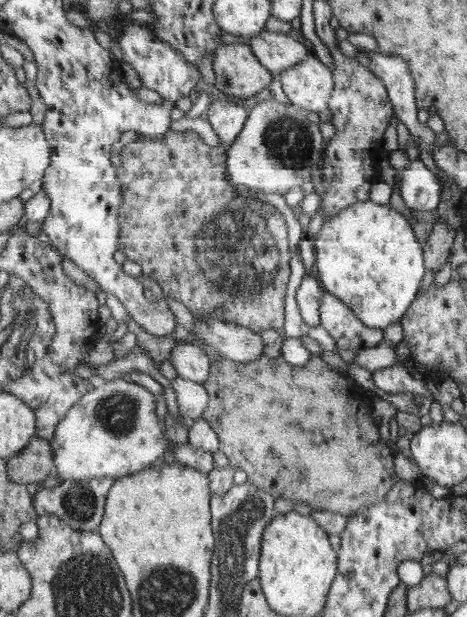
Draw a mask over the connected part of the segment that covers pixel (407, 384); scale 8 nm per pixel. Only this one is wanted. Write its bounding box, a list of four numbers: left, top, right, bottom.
[372,364,432,397]

